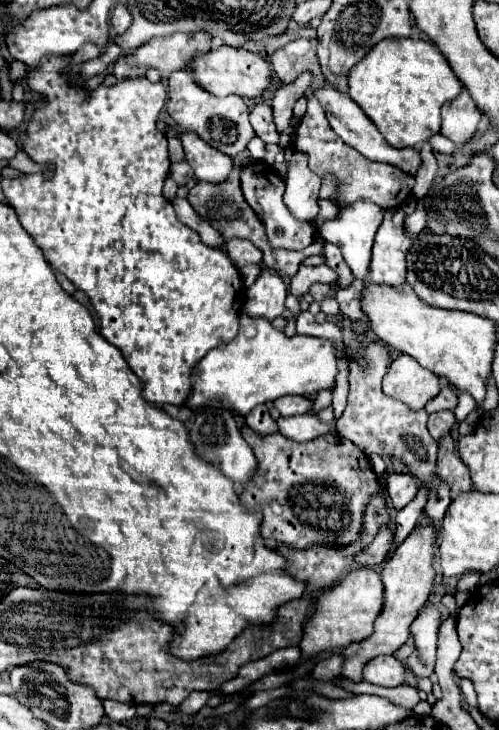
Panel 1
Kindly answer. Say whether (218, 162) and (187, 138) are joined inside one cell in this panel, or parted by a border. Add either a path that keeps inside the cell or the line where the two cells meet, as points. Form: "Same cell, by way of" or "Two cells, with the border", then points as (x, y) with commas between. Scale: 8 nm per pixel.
Same cell, by way of (203, 161)

